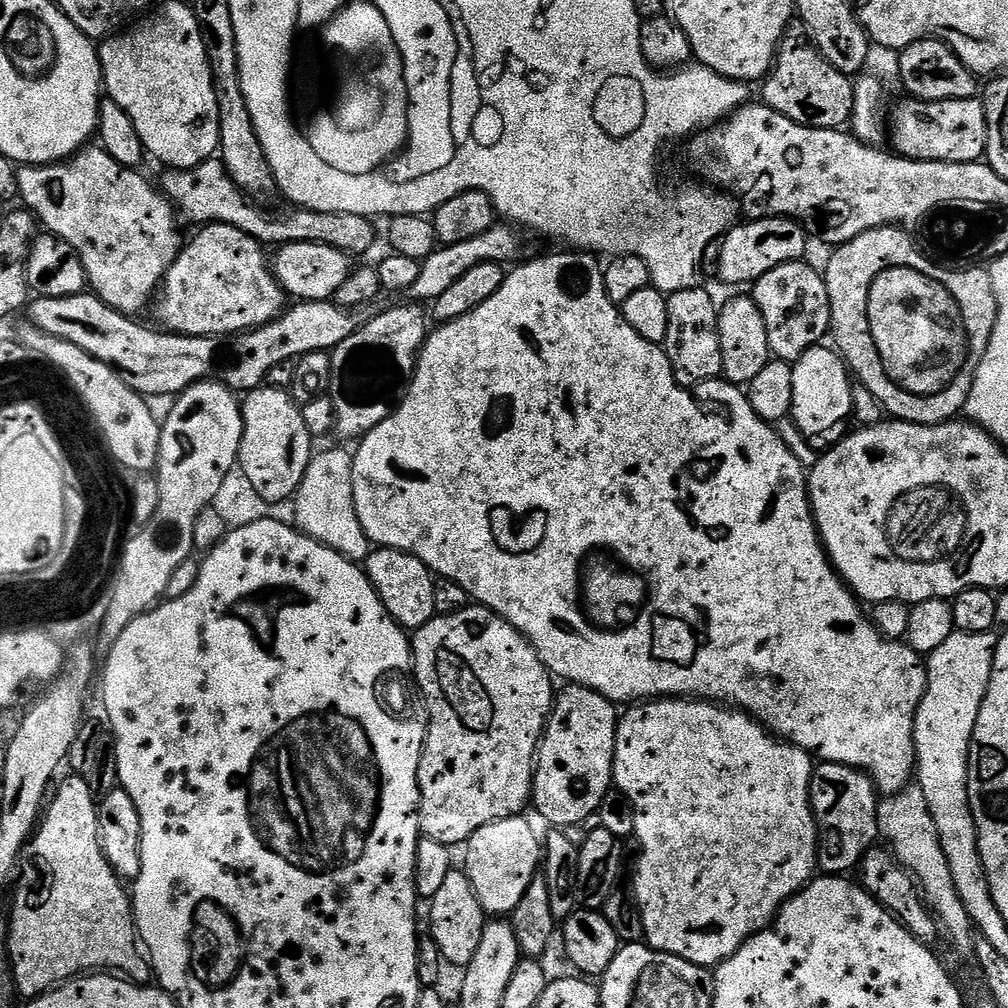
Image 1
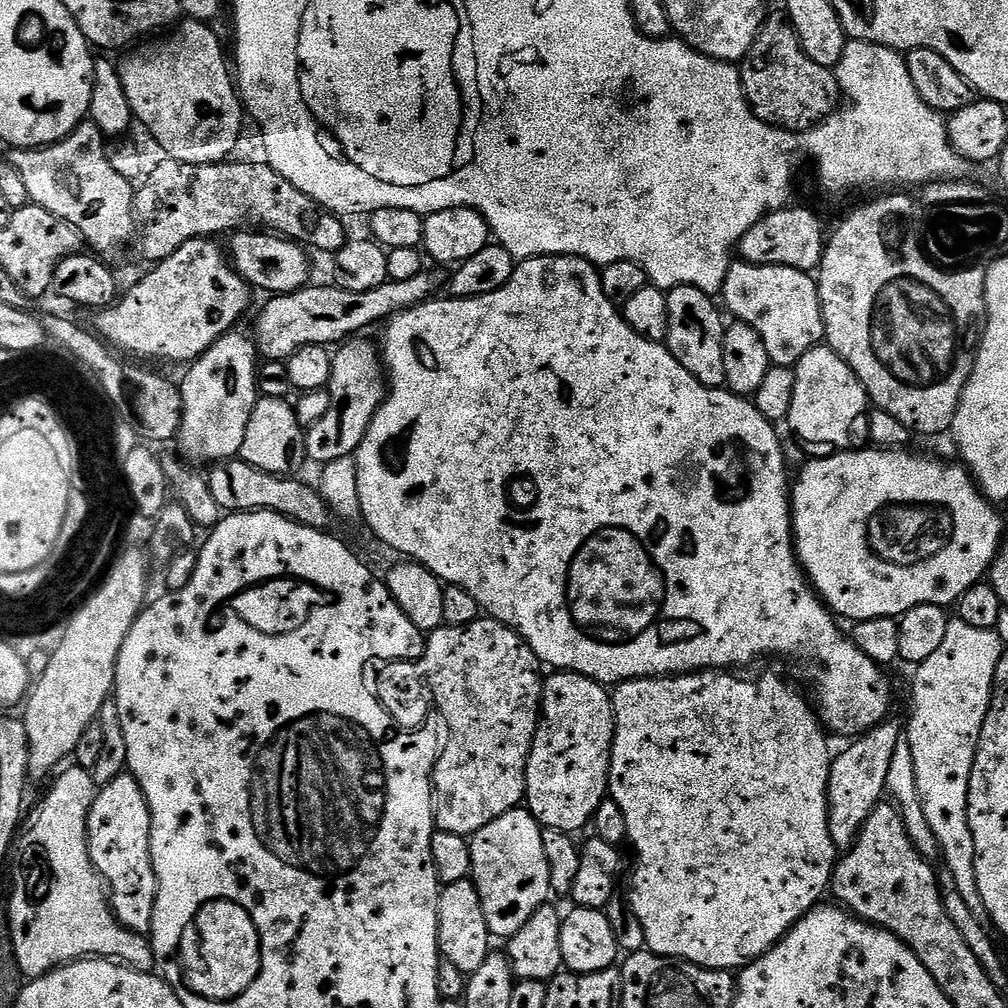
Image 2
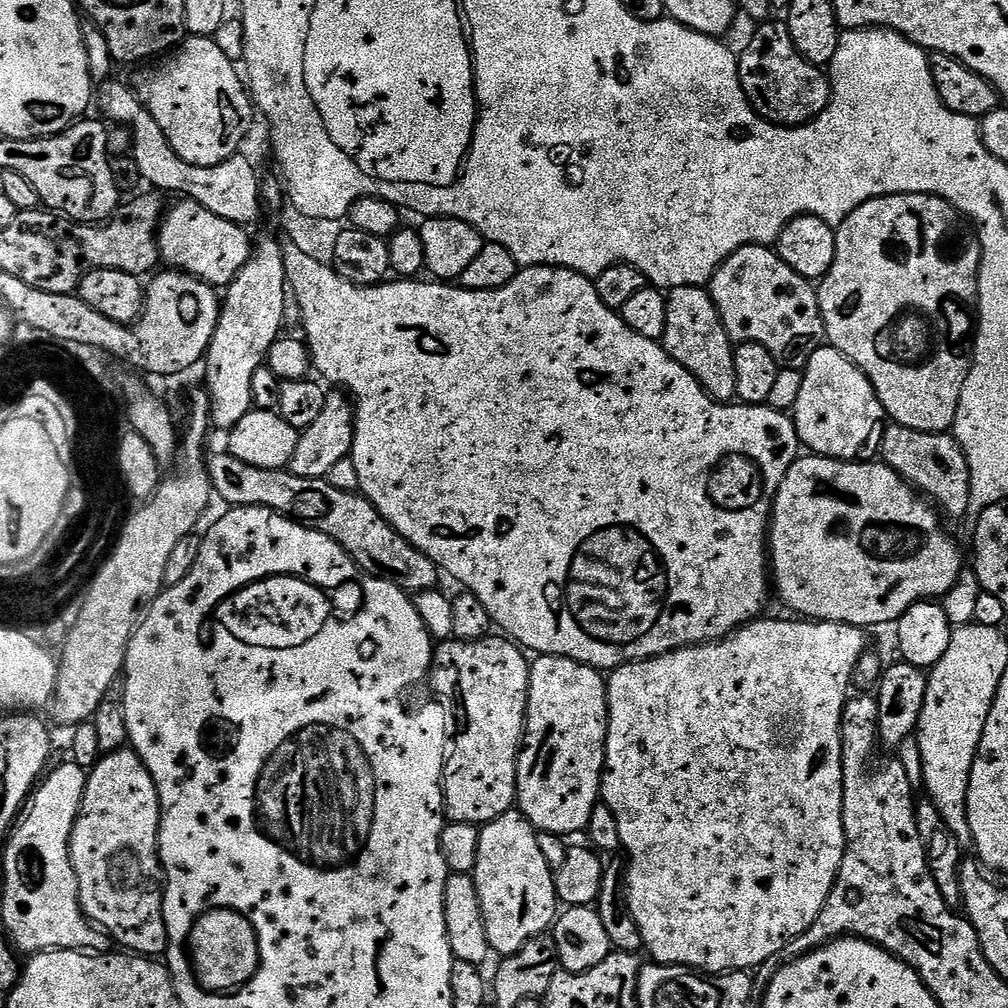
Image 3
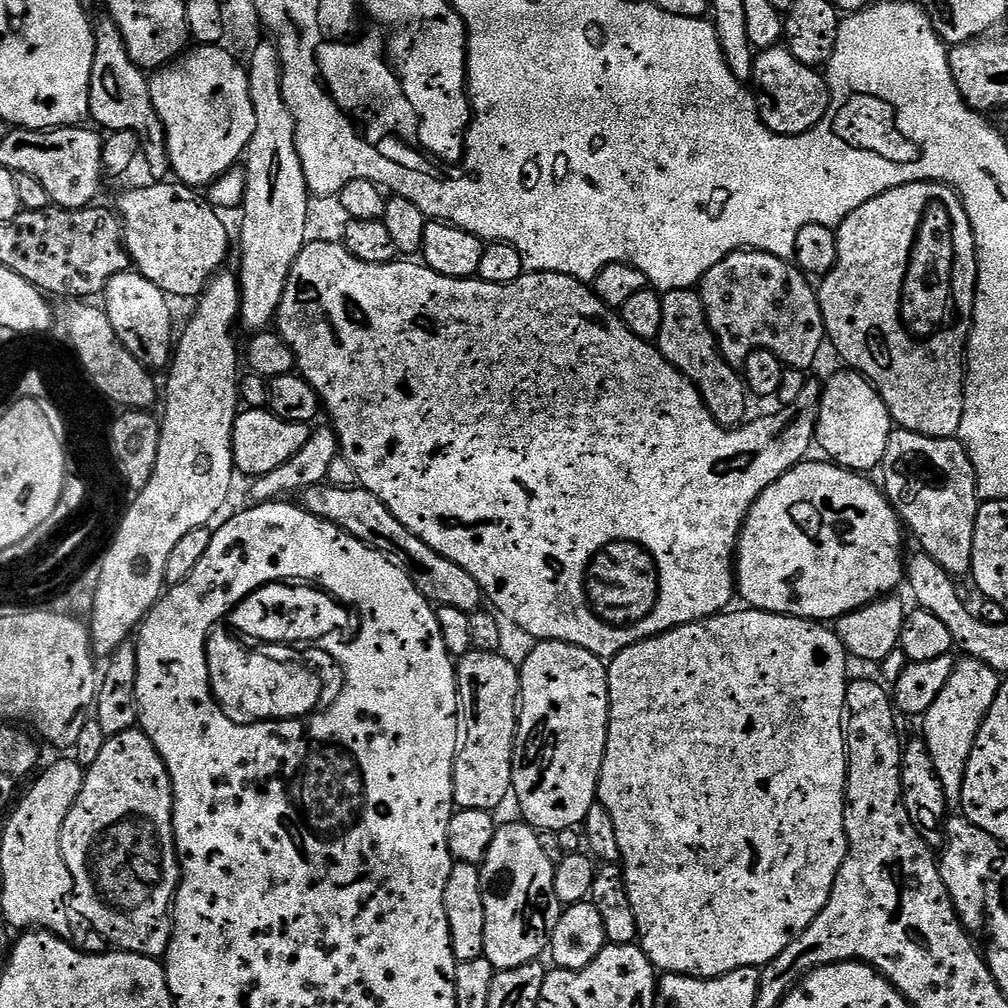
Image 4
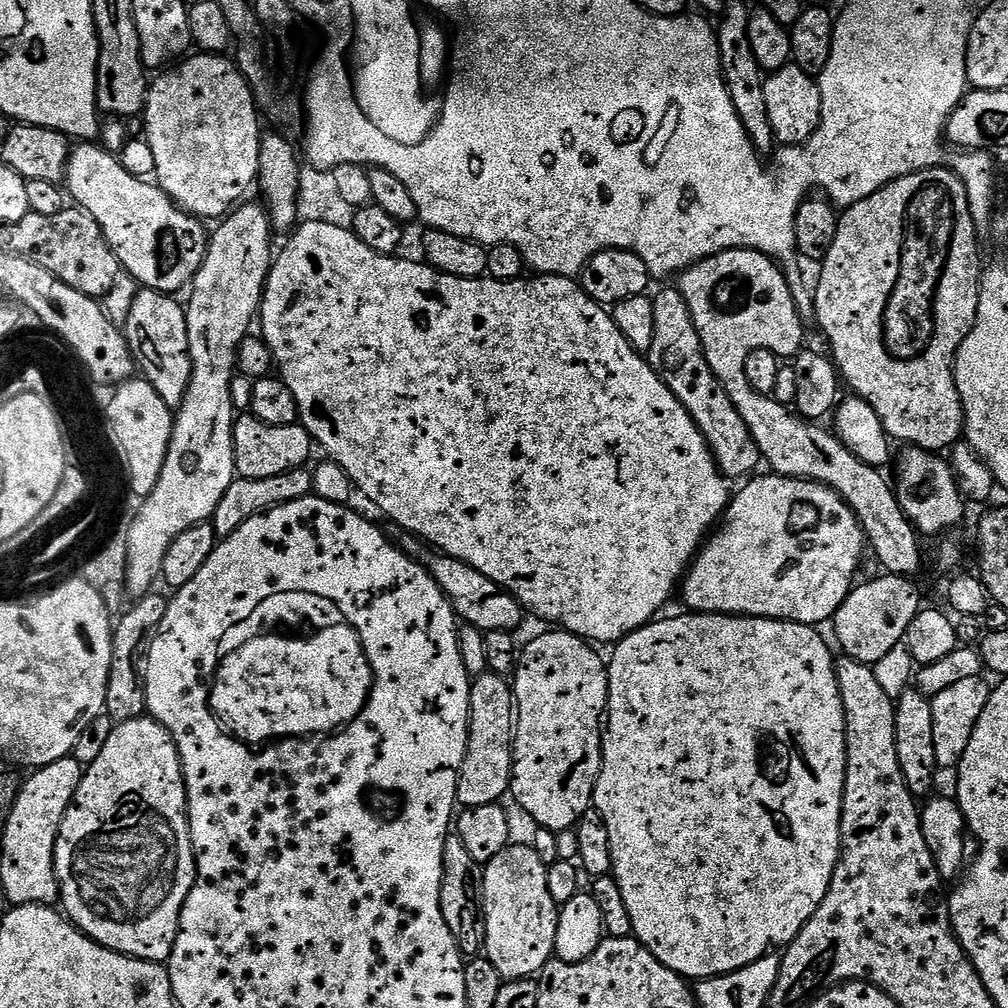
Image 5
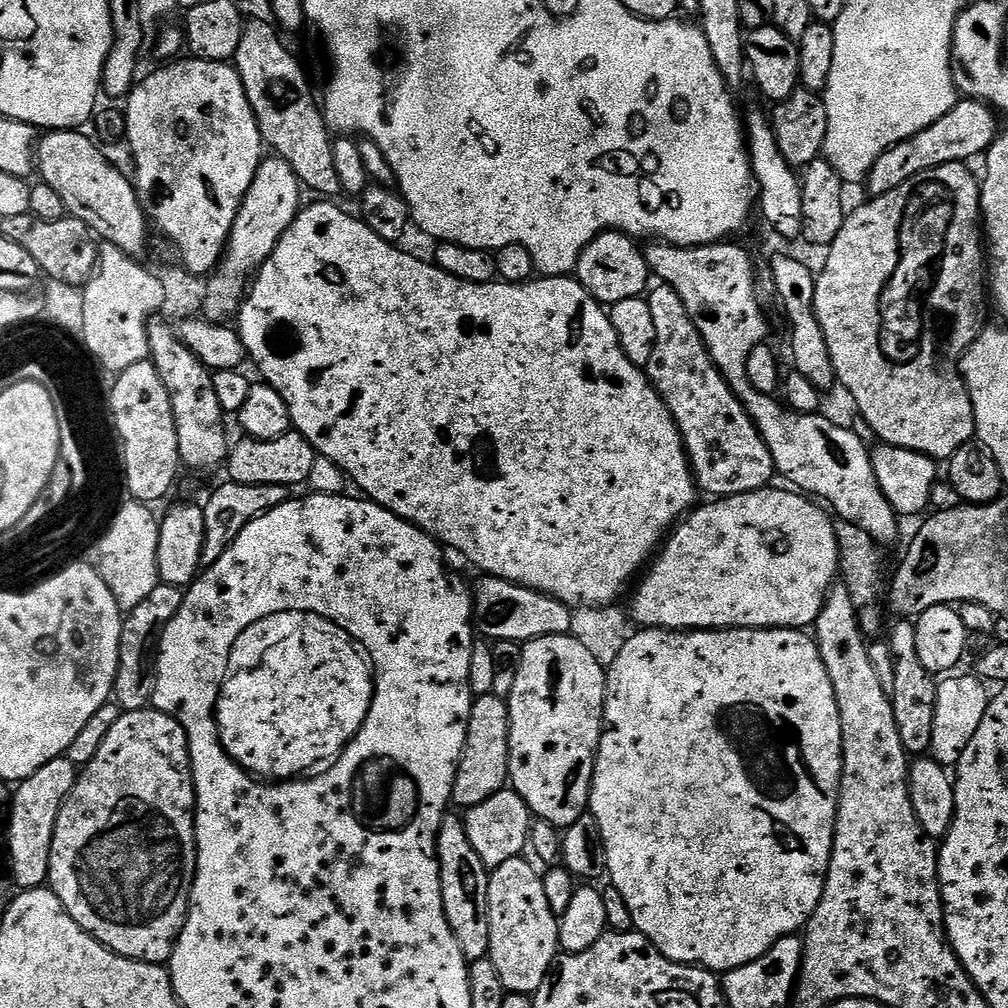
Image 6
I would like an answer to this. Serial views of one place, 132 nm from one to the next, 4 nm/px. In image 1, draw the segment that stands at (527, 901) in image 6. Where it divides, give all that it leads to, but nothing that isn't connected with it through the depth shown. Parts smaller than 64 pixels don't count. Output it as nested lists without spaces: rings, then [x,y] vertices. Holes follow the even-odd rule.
[[[523,815],[511,816],[482,826],[466,841],[468,865],[466,871],[485,913],[492,918],[504,918],[522,902],[530,882],[537,879],[542,868],[542,840],[536,837],[532,824]]]

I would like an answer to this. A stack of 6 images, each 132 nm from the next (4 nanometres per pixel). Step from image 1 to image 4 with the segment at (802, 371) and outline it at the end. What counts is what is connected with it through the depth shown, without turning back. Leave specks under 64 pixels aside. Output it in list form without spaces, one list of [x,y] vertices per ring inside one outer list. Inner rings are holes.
[[[851,370],[843,371],[823,381],[815,443],[831,463],[852,472],[872,474],[875,468],[877,471],[883,465],[886,442],[890,442],[894,430],[892,415],[886,402],[876,393],[876,387],[865,376]]]

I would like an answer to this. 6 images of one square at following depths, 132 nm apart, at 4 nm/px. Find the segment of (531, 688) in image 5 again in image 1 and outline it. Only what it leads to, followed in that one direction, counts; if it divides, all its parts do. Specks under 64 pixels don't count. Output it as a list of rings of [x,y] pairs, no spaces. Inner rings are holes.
[[[568,684],[557,691],[552,705],[552,714],[548,717],[548,727],[544,730],[544,739],[540,741],[538,755],[532,778],[531,803],[552,823],[552,826],[580,824],[597,815],[602,798],[613,787],[612,759],[616,749],[616,725],[618,708],[602,694],[590,690],[581,684]]]

